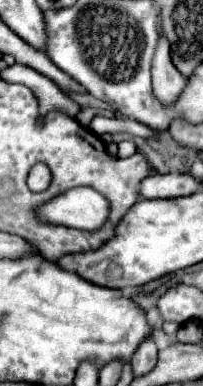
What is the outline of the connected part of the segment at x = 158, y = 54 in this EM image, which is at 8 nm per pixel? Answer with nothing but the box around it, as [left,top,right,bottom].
[153,33,185,103]

